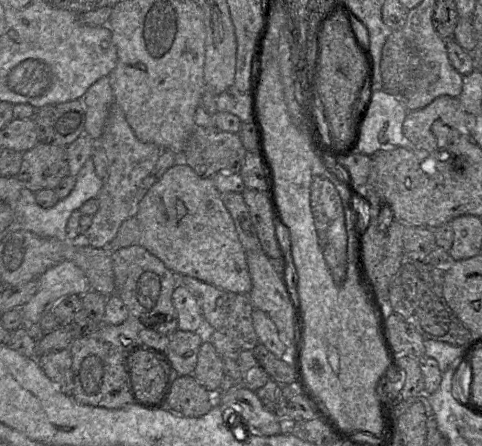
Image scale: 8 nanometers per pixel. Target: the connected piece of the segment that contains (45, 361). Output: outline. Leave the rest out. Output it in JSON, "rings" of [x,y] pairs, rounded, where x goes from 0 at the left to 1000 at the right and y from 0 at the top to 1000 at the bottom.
{"rings":[[[143,780],[81,796],[77,812],[129,881],[149,886],[149,796]]]}

